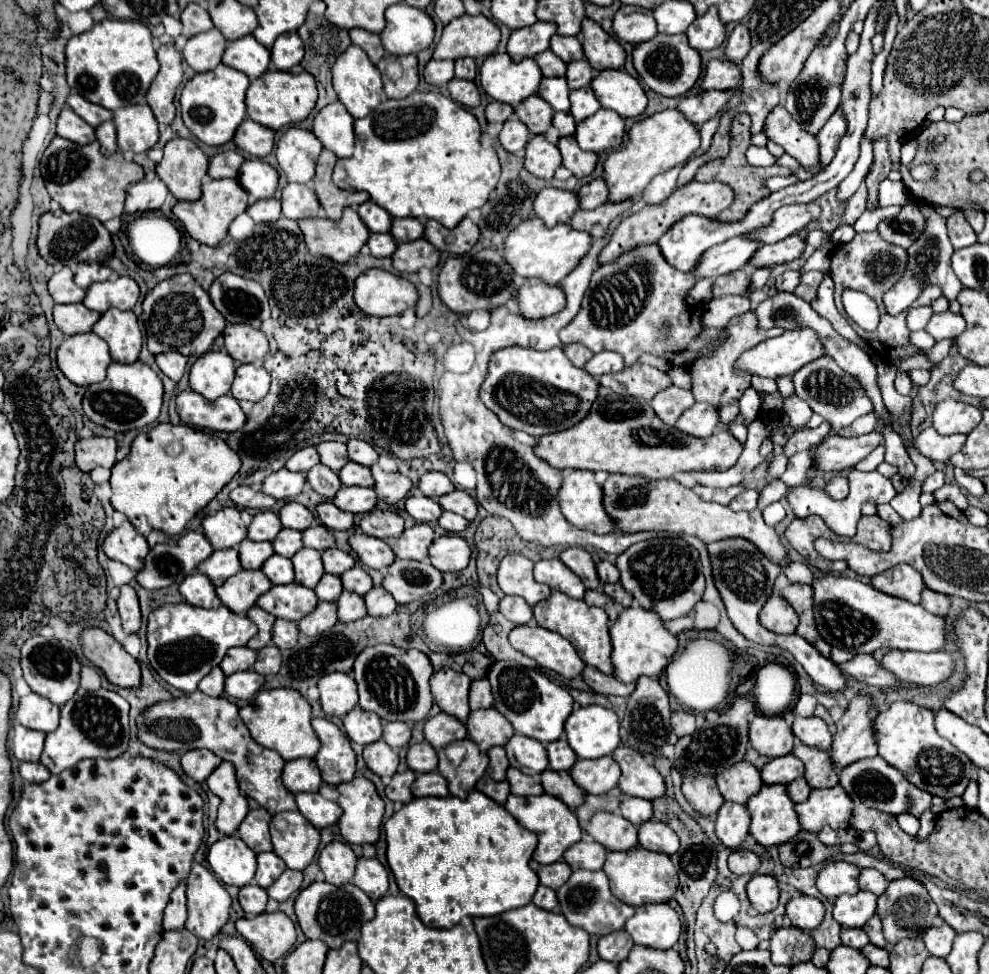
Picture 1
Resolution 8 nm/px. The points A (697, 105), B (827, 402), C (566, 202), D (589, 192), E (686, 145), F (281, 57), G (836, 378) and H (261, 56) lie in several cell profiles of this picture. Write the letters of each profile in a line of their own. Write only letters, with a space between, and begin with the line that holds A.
A
B G
C
D
E
F
H

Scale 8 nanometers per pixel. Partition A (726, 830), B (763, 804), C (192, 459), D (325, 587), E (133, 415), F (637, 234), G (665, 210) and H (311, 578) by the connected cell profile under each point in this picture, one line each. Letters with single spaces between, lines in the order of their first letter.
A
B
C
D
E
F G
H

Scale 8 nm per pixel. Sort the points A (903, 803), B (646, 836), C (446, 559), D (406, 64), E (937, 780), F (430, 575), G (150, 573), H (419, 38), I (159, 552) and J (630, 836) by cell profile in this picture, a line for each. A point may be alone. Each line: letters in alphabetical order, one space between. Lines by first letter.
A
B
C
D
E
F
G I
H
J

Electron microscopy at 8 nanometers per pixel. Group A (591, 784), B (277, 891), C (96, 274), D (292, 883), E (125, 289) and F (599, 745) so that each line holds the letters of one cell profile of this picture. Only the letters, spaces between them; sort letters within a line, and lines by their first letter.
A
B D
C
E
F

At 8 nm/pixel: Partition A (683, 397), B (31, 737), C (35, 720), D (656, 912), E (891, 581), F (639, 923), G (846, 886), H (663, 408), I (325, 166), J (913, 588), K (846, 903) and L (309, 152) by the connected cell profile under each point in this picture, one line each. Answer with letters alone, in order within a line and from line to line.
A H
B
C
D F
E J
G
I
K
L

